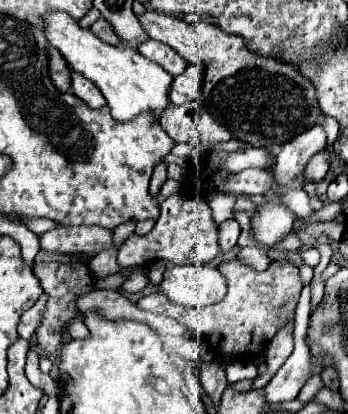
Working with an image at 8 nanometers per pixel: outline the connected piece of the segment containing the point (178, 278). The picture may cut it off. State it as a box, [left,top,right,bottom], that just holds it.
[159,265,227,307]

